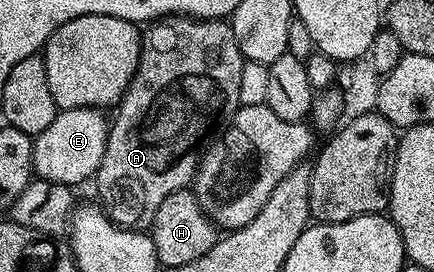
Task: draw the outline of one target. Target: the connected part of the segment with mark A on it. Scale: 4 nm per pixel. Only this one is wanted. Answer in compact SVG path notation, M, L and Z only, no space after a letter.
M165 16L159 20L153 20L143 29L140 37L140 57L136 72L132 75L132 80L128 83L128 89L124 91L118 107L115 109L116 117L113 115L110 120L108 130L108 141L106 150L102 154L102 162L98 166L94 177L96 192L100 195L98 199L99 207L104 209L109 220L113 224L120 225L121 228L133 230L144 230L149 227L162 202L174 194L174 190L189 187L195 181L196 172L200 168L200 162L204 158L204 153L216 143L221 132L232 123L232 115L241 108L240 87L242 86L242 70L245 66L245 58L240 53L238 42L234 38L234 30L227 19L219 18L216 20L197 20L190 16Z

